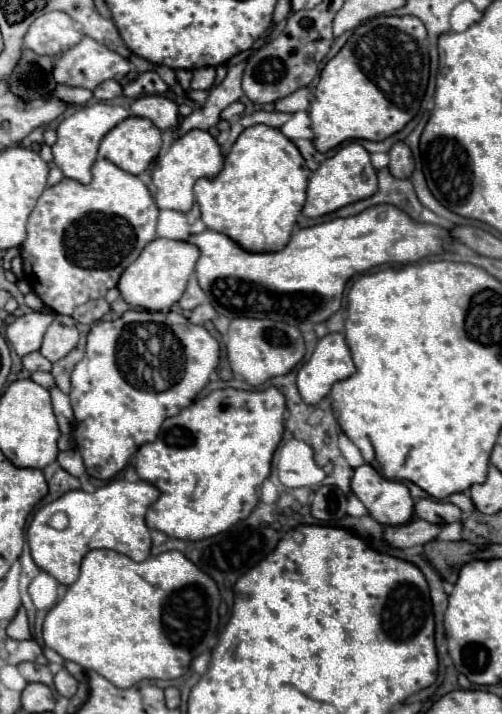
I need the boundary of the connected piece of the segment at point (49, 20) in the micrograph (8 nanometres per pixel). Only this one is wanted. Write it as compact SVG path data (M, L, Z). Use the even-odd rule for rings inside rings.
M49 11L31 23L25 35L25 47L37 51L39 55L57 55L77 45L81 37L83 33L67 13Z

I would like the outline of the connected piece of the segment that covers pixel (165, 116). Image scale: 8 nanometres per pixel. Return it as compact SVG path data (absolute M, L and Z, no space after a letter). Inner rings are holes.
M145 95L135 99L131 105L131 113L151 119L161 131L177 125L179 121L177 103L165 95Z

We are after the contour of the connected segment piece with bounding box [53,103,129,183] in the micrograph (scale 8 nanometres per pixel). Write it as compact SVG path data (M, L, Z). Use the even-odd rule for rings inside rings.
M93 103L77 109L73 115L61 121L57 127L57 143L53 145L53 163L63 171L65 177L75 179L79 183L89 183L91 181L91 165L97 159L97 149L99 141L107 131L111 131L117 123L129 117L129 111L119 107L119 105L109 105L109 103Z

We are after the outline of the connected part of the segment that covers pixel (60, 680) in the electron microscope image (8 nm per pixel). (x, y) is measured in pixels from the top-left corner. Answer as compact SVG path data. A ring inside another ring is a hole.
M61 669L57 675L55 675L55 689L59 695L63 697L73 697L77 693L77 679L67 671L67 669Z

